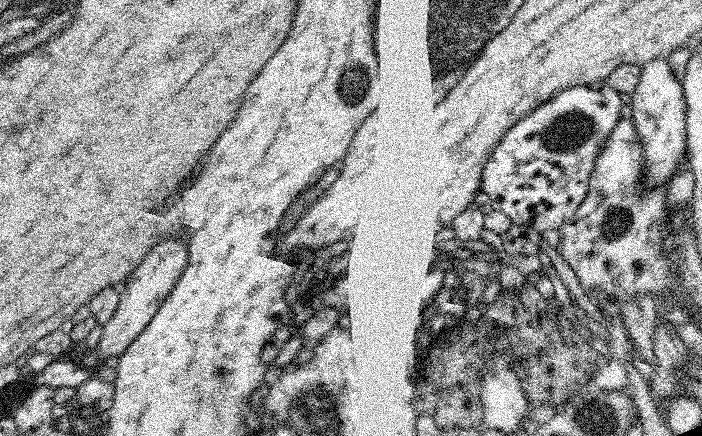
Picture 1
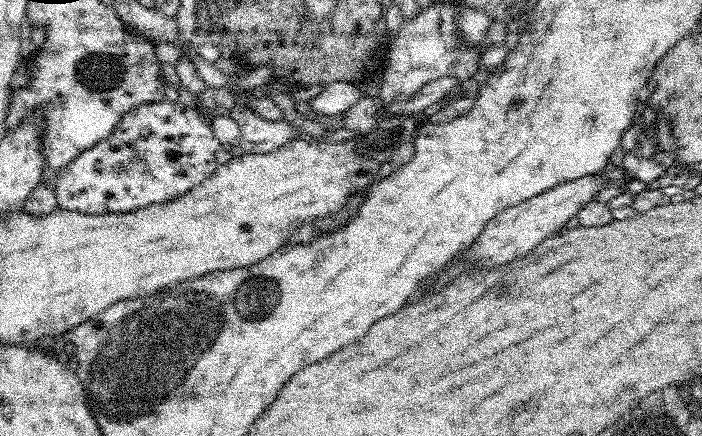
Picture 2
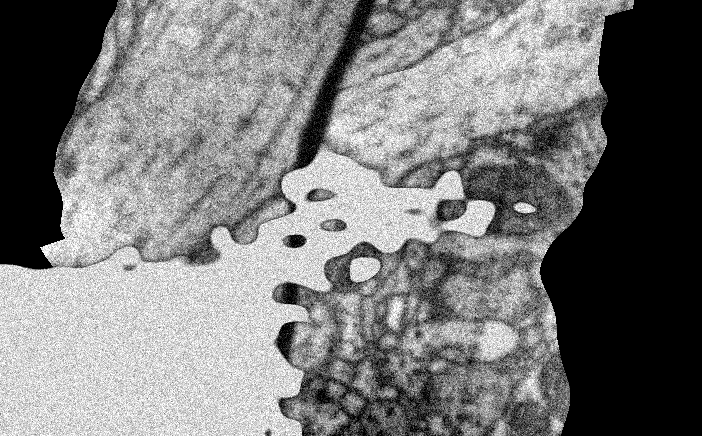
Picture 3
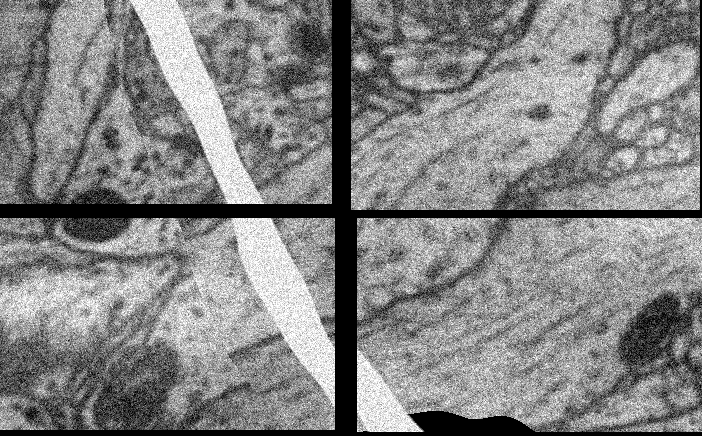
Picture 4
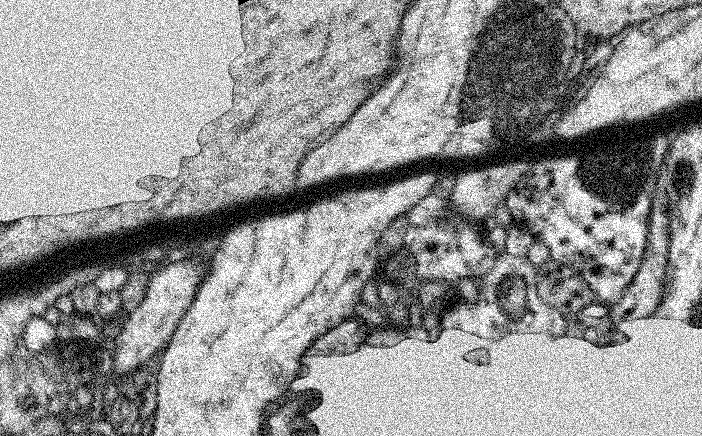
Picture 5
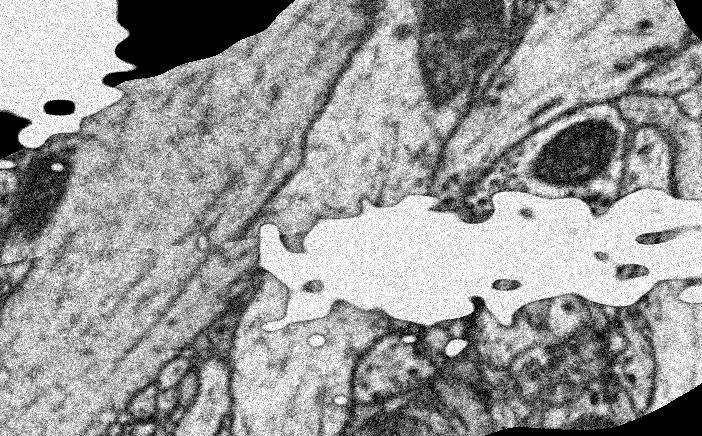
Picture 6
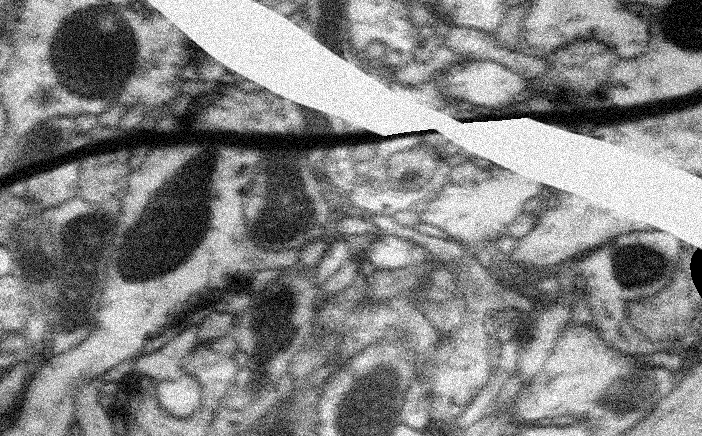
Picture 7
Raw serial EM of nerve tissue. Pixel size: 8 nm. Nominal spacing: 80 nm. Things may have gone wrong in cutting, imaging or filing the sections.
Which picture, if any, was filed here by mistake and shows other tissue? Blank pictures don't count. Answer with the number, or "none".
7

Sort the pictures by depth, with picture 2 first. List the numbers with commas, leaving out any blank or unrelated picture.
2, 1, 3, 5, 6, 4

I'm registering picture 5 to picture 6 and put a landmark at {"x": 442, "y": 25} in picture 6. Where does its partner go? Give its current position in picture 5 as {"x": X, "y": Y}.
{"x": 494, "y": 69}

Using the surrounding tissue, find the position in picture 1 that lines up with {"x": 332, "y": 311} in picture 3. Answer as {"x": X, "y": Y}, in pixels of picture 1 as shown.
{"x": 332, "y": 228}

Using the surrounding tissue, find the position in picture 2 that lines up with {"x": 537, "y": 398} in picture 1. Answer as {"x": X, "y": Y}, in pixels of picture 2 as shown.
{"x": 289, "y": 0}

